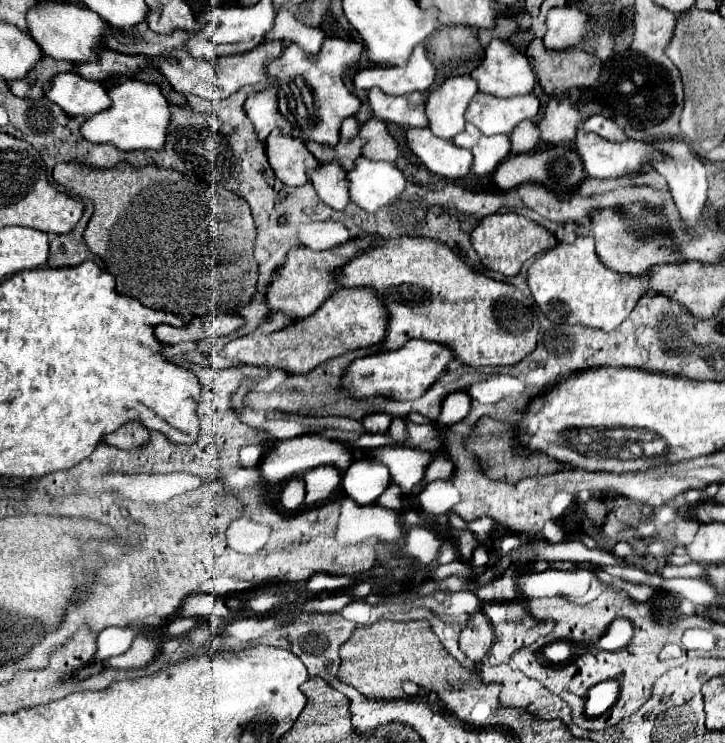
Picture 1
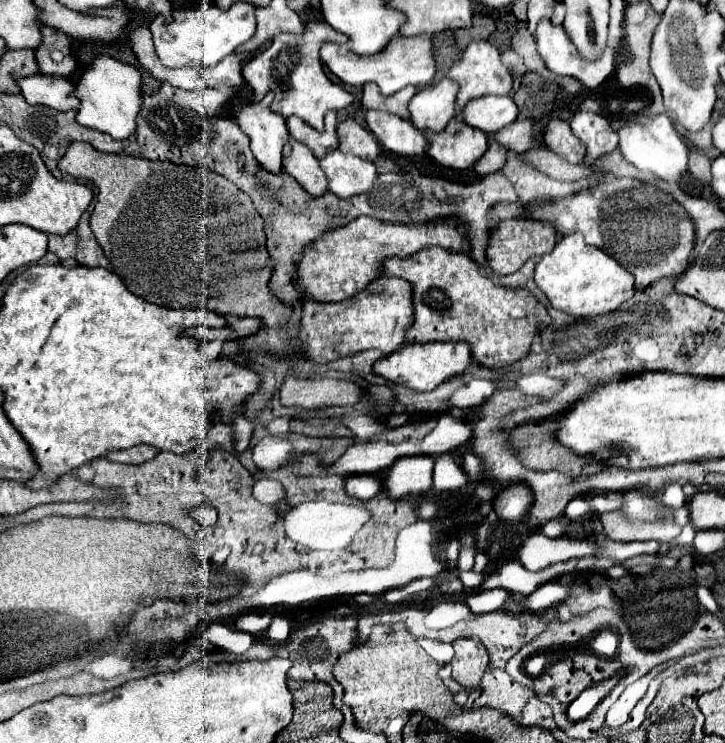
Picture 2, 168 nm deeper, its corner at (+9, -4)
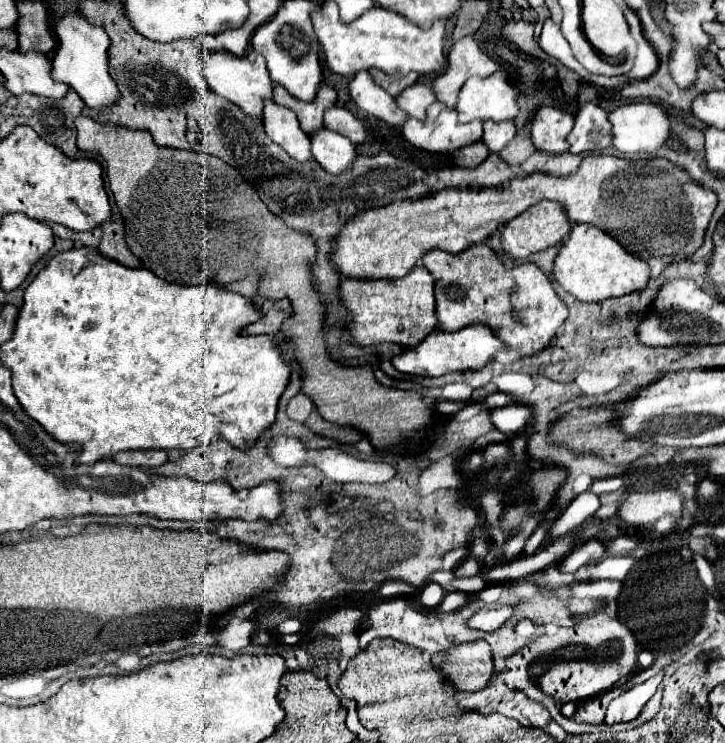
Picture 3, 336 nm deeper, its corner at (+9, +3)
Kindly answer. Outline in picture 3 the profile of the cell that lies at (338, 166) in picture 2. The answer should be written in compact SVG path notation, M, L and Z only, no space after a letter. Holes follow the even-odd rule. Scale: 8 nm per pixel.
M321 129L317 137L311 137L311 153L315 161L331 175L341 175L349 171L359 157L355 145L347 137L331 133L329 129Z

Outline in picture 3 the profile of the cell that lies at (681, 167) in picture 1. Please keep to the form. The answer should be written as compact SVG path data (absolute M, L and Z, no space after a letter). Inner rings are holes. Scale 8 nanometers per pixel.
M629 103L617 107L609 113L613 125L613 147L621 153L647 153L653 155L657 149L665 147L671 137L671 121L665 107L657 103Z

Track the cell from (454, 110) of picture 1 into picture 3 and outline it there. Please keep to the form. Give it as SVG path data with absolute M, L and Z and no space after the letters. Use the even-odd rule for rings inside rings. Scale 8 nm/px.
M417 83L409 89L405 89L405 93L401 93L401 97L397 97L397 105L409 117L417 117L417 119L427 117L427 109L435 101L437 101L437 95L429 83Z

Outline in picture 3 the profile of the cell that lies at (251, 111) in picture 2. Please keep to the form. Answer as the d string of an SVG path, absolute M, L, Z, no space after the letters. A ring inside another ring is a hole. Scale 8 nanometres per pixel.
M205 51L205 77L217 95L221 95L223 99L237 105L247 117L261 119L265 103L273 99L273 95L271 95L273 81L269 77L263 57L257 57L255 63L249 63L245 57L239 59L239 57L233 57L231 53L225 53L225 51L217 51L217 53Z

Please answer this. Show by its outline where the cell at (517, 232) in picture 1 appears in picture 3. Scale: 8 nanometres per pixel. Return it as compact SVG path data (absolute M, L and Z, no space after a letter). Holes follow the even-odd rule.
M541 201L539 205L533 205L529 211L517 215L513 221L505 223L501 233L501 249L513 259L527 259L531 253L543 251L551 245L559 245L567 233L569 233L569 219L563 213L561 205L557 205L555 201Z

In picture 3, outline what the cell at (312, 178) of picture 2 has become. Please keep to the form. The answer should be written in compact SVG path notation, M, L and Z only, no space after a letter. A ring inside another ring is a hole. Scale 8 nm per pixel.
M275 101L265 105L263 113L263 127L265 133L279 145L283 147L289 157L293 157L299 163L307 163L313 159L311 155L311 139L301 133L297 115L291 109L281 109Z

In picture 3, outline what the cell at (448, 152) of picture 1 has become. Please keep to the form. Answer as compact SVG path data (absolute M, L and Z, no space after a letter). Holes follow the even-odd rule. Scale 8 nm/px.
M361 71L353 77L349 83L349 93L363 111L379 121L385 121L391 127L401 127L407 121L407 115L397 107L395 99L373 83L369 71Z

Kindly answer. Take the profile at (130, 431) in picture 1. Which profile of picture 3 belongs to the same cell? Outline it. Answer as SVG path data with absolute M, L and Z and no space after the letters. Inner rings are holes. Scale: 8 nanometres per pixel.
M147 449L147 451L119 451L113 455L113 461L119 465L135 465L135 467L159 467L167 461L163 449Z

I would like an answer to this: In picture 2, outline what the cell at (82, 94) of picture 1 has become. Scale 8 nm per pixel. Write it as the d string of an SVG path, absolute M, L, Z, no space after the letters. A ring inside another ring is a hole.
M37 74L19 78L19 88L27 104L43 104L55 110L77 110L79 100L73 96L73 84L61 76Z

